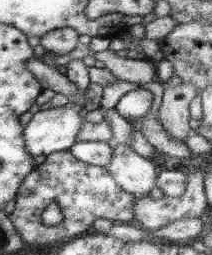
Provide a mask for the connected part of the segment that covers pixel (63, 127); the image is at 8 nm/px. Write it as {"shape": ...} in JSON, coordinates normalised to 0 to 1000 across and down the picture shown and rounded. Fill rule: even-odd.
{"shape":[[[325,392],[283,420],[184,431],[108,502],[104,545],[146,620],[321,592],[392,494],[401,404]]]}

